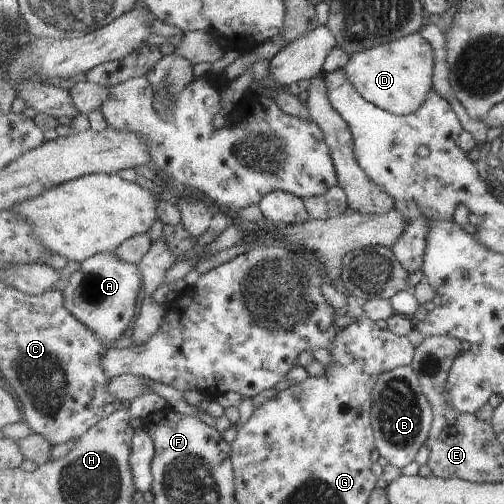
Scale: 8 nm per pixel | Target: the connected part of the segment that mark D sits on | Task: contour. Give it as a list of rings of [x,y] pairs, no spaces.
[[[415,33],[389,44],[381,44],[350,56],[343,68],[347,80],[371,104],[395,113],[397,116],[415,114],[427,102],[434,89],[435,50],[422,34]]]

